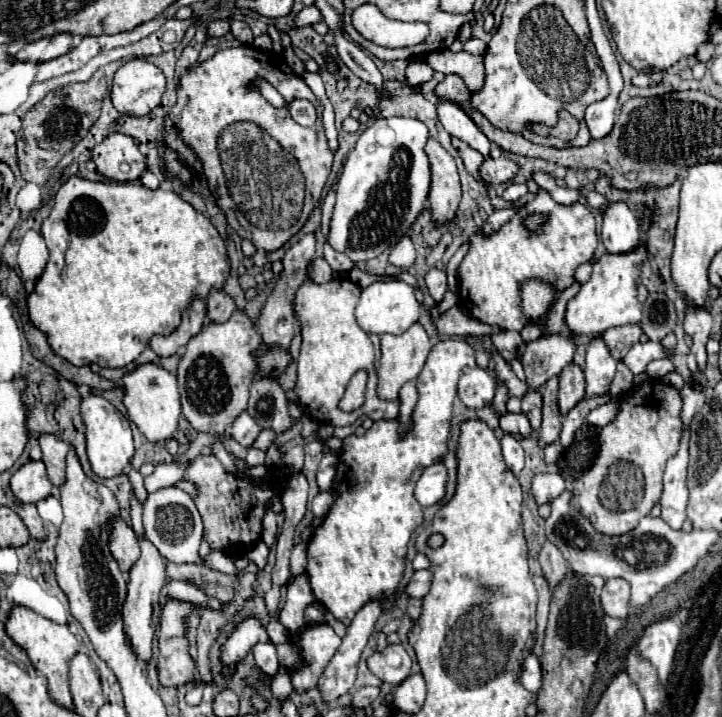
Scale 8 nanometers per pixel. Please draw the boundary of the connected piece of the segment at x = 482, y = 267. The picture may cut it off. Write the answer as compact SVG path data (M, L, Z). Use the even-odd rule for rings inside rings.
M540 190L534 200L526 202L514 220L504 224L496 234L490 238L474 234L470 238L470 252L458 266L458 306L478 322L500 328L490 340L506 362L520 358L526 348L520 330L528 324L520 302L522 284L534 278L550 284L558 294L564 292L574 284L576 268L592 260L596 246L598 238L590 208L584 202L574 202L570 206L558 204L550 192ZM530 214L544 214L540 232L530 232L526 228L526 218Z

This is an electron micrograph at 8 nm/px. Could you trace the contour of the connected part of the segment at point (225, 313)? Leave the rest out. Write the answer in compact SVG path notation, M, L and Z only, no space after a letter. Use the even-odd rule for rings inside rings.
M220 288L210 290L210 294L206 298L206 304L208 304L208 318L212 322L226 322L236 308L234 298Z

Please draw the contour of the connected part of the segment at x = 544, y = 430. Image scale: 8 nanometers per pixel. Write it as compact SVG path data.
M558 376L550 378L544 384L544 408L542 408L542 428L538 432L538 444L544 448L550 442L556 442L560 436L560 428L562 428L562 416L558 412L558 402L556 402L556 394L558 394Z

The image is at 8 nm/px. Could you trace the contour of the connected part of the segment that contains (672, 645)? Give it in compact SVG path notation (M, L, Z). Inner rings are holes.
M662 618L658 622L652 622L646 626L644 634L638 640L638 650L644 658L648 658L660 676L660 682L666 684L672 662L676 654L676 646L680 642L680 624L676 624L674 618Z

